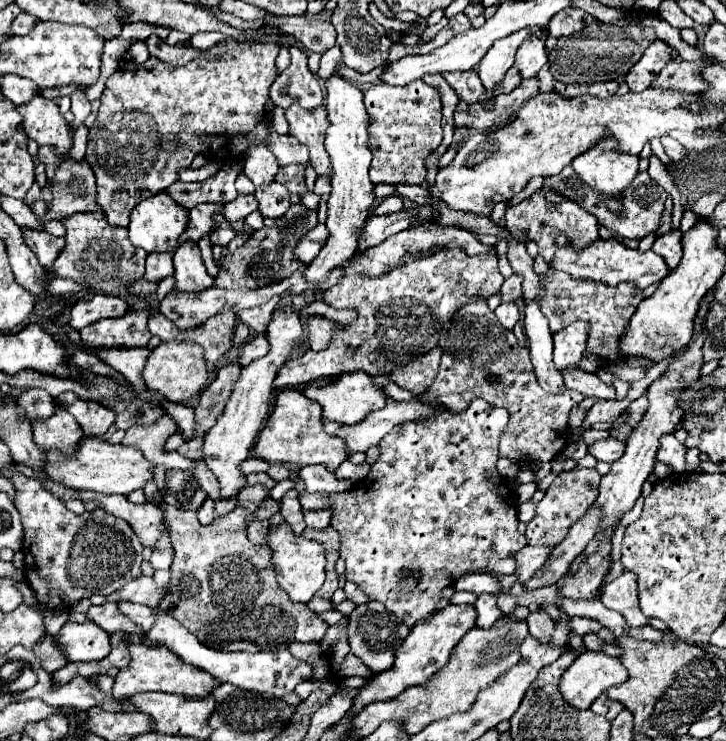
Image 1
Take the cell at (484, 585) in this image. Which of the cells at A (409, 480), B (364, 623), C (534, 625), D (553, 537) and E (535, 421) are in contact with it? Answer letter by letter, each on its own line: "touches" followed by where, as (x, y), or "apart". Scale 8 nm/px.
A: touches (468, 573)
B: apart
C: apart
D: apart
E: apart

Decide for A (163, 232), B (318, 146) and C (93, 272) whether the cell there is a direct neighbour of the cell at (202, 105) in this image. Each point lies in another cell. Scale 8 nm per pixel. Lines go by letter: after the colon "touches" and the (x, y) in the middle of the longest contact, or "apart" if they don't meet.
A: touches (138, 204)
B: touches (302, 144)
C: touches (111, 224)

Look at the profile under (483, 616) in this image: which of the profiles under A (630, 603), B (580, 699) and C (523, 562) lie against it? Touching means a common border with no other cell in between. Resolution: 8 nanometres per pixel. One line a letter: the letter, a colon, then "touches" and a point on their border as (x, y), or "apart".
A: apart
B: apart
C: apart

